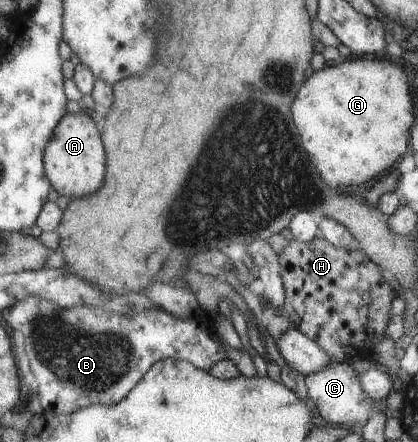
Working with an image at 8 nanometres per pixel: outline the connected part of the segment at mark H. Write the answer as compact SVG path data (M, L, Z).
M320 237L309 242L291 239L278 254L278 260L285 296L280 312L287 317L290 326L313 340L329 356L331 362L349 365L353 358L367 356L367 346L371 340L377 342L385 336L393 294L387 282L381 278L379 270L375 268L375 263L363 252L337 248Z

